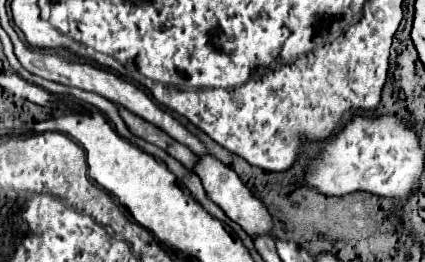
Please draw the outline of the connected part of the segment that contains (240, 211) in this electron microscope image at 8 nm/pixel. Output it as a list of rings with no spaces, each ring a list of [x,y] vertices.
[[[196,155],[194,171],[196,171],[196,175],[200,175],[208,197],[210,197],[216,205],[220,205],[222,211],[224,211],[232,221],[236,221],[250,237],[270,233],[270,229],[272,229],[272,219],[270,219],[266,207],[248,191],[248,187],[246,187],[246,185],[242,183],[242,179],[234,173],[234,169],[230,169],[228,165],[224,165],[222,161],[218,161],[218,159],[212,157],[212,155]]]

